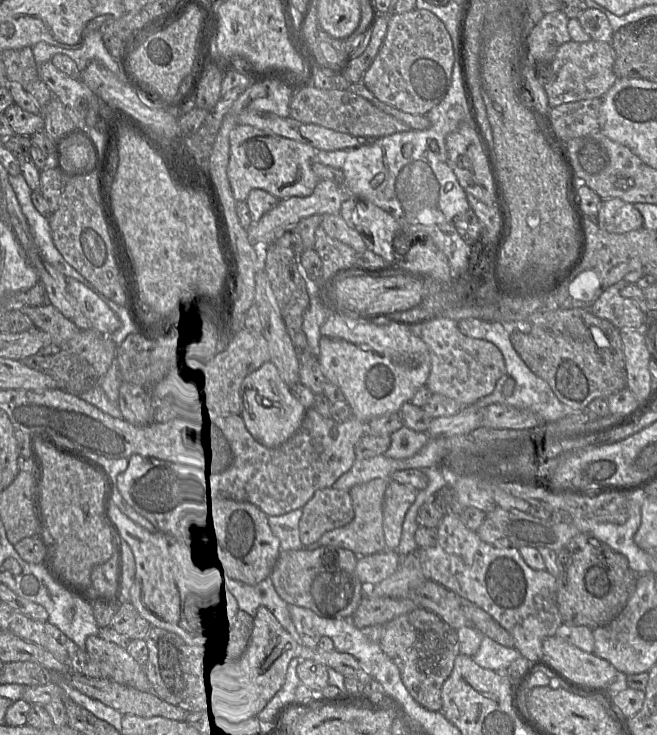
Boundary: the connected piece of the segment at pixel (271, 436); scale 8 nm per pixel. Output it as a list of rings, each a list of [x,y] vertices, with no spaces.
[[[265,362],[248,374],[241,383],[242,417],[247,430],[255,440],[267,448],[276,448],[286,442],[299,429],[307,409],[290,392],[276,366]]]

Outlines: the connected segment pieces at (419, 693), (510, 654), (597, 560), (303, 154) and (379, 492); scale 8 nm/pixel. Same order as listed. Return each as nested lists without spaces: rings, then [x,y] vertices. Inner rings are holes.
[[[417,607],[383,626],[382,651],[399,668],[403,684],[413,699],[430,711],[441,711],[441,689],[460,654],[457,632],[433,612]]]
[[[484,636],[477,653],[472,656],[472,659],[482,668],[504,672],[521,656],[521,653],[515,648],[502,646],[488,636]]]
[[[579,533],[557,552],[557,605],[562,622],[568,626],[587,626],[594,630],[614,620],[633,595],[638,573],[629,567],[627,558],[600,542],[591,533]]]
[[[237,125],[230,133],[230,158],[227,168],[228,179],[237,202],[246,202],[251,190],[261,189],[279,200],[290,197],[310,196],[320,182],[312,171],[312,159],[317,149],[295,140],[291,140],[271,131],[265,131],[250,125]]]
[[[382,478],[357,484],[349,490],[354,518],[347,525],[324,533],[319,539],[320,546],[335,546],[352,551],[357,557],[368,556],[386,549],[382,527],[384,494],[388,481]]]

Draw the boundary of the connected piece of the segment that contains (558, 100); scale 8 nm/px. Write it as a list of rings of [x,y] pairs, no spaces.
[[[593,39],[587,42],[570,40],[558,48],[551,64],[536,64],[536,71],[543,80],[548,104],[554,108],[564,103],[602,98],[618,79],[613,71],[614,62],[615,52],[611,44]]]

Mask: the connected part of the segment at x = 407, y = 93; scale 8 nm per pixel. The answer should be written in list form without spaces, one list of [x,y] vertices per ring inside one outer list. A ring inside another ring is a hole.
[[[415,8],[389,15],[383,45],[361,82],[379,101],[408,114],[425,116],[446,96],[454,64],[452,40],[444,24],[432,12]]]

